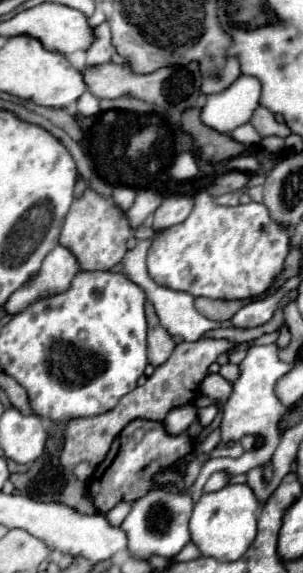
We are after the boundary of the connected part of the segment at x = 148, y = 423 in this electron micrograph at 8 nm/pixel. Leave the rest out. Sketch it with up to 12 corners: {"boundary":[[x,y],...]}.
{"boundary":[[137,418],[91,476],[103,514],[161,488],[155,476],[189,456],[189,432]]}

